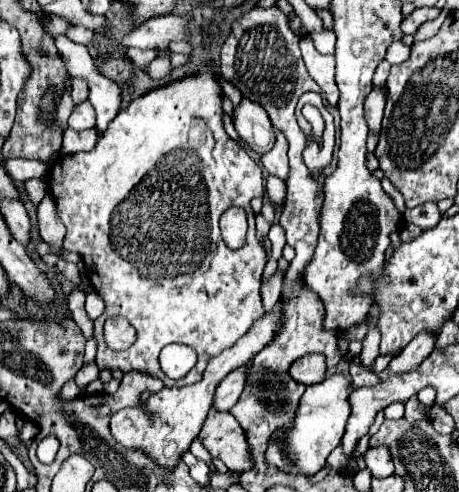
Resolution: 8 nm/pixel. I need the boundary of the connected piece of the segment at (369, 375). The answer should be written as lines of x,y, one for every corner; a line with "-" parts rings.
349,363
349,373
351,373
351,381
353,381
353,387
373,387
373,383
377,383
377,375
369,369
365,369
363,365
359,363

